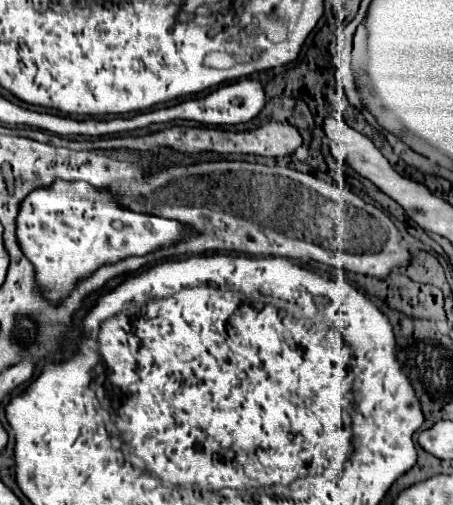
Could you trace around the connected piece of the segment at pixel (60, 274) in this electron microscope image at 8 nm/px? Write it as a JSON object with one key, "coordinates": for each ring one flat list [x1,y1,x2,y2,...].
{"coordinates":[[56,183,52,191,32,191,32,195,28,195,28,199,20,205,18,213,20,247,36,267,36,279,50,301,60,301,62,297,66,297,82,277,96,271,102,263,114,263,130,255,146,255,164,245,172,245,182,237,184,225,170,219,122,209,112,199,110,191,94,189,88,183]]}

